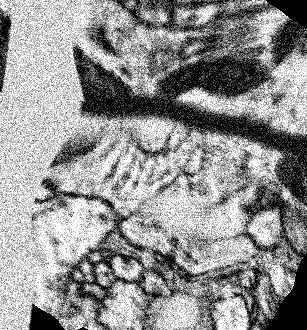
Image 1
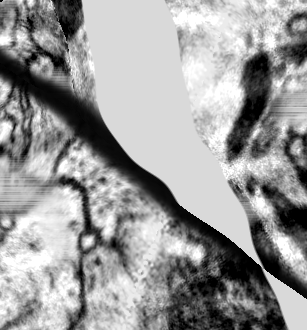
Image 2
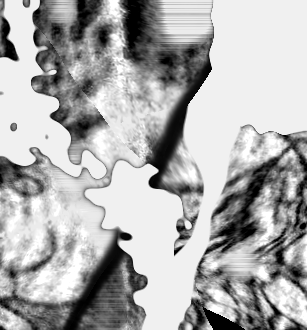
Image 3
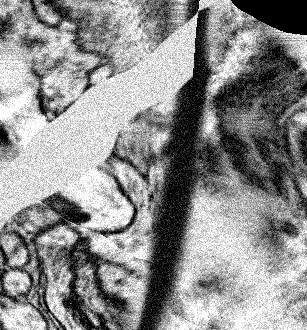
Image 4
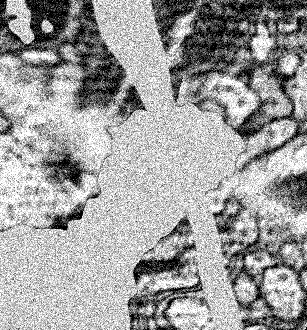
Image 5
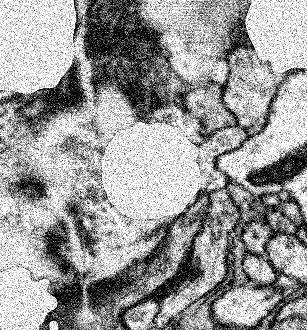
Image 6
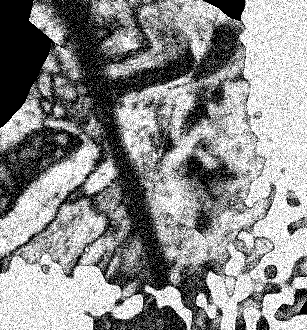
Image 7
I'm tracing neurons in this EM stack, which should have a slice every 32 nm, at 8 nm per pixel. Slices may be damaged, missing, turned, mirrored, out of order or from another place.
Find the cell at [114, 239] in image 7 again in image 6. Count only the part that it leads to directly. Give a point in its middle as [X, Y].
[221, 71]

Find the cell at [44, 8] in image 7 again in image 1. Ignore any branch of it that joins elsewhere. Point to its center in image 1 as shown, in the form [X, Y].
[123, 310]

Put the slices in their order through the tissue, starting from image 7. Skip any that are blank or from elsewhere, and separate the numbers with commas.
7, 5, 6, 4, 3, 2, 1

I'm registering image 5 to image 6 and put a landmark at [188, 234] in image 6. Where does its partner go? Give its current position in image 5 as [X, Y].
[182, 240]

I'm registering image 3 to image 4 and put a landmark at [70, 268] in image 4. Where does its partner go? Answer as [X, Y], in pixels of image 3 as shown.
[265, 193]

